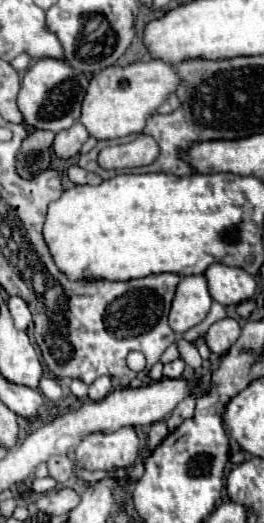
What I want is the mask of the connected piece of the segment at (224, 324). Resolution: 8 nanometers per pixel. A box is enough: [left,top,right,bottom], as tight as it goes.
[204,318,240,356]

